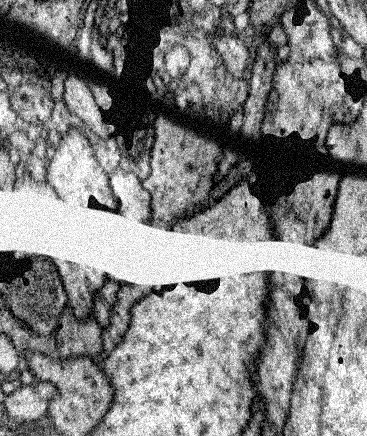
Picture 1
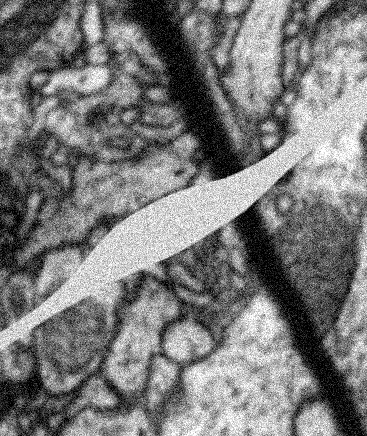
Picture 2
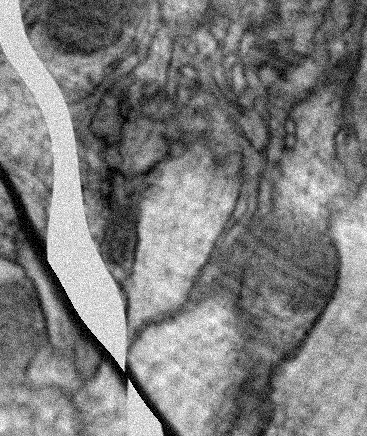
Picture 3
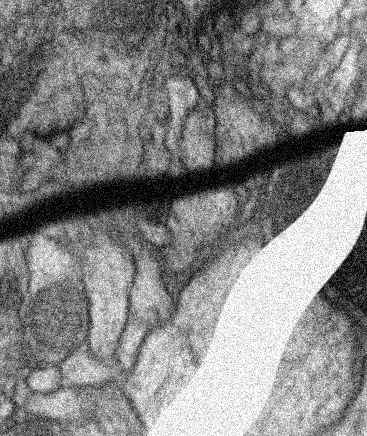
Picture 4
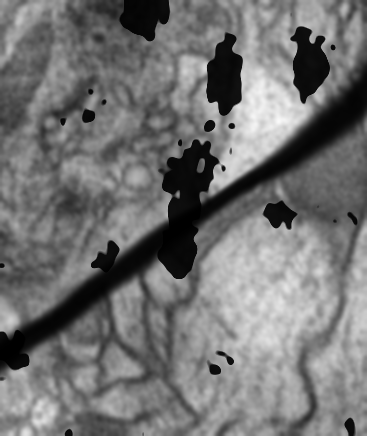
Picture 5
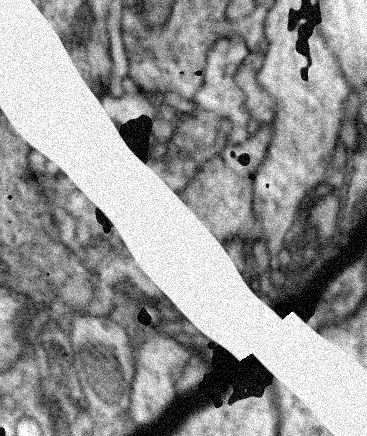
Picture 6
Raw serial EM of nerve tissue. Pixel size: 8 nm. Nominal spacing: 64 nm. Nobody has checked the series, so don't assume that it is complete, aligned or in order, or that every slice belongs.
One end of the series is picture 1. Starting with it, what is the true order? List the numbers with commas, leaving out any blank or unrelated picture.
1, 3, 4, 5, 2, 6

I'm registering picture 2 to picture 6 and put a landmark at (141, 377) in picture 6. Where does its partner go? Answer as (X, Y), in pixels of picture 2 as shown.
(128, 334)

